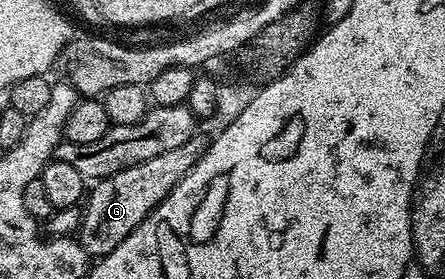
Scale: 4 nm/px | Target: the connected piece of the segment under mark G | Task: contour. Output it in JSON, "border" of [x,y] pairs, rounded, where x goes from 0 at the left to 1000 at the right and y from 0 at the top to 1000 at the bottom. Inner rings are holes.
{"border":[[[438,480],[413,523],[396,523],[396,538],[378,538],[369,552],[351,552],[351,566],[333,566],[333,581],[315,581],[306,595],[288,595],[249,631],[236,631],[200,677],[184,746],[184,792],[171,835],[171,857],[193,900],[196,921],[227,925],[252,910],[306,810],[337,771],[357,724],[413,638],[431,595],[449,581],[467,527],[465,491]]]}

